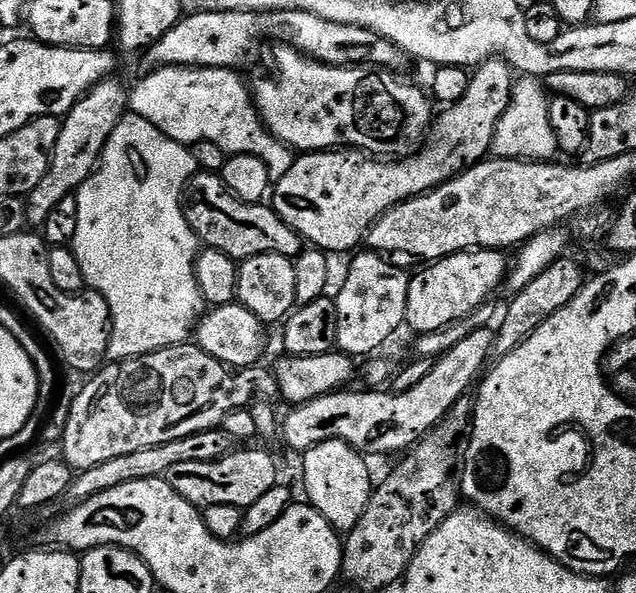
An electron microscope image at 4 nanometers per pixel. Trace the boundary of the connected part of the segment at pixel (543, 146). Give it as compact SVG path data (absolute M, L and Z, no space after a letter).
M522 76L513 86L513 94L507 103L507 111L499 119L493 136L494 158L502 161L547 161L558 156L555 131L551 127L551 97L546 86L536 77Z

